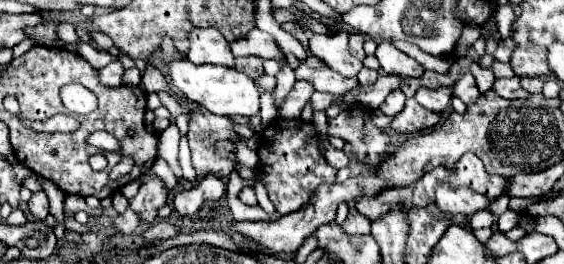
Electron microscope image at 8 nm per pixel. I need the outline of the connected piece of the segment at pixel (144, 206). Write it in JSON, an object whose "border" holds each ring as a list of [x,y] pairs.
{"border":[[[143,175],[139,193],[129,199],[129,207],[139,215],[143,225],[151,225],[157,219],[157,211],[167,203],[167,191],[159,177]]]}

